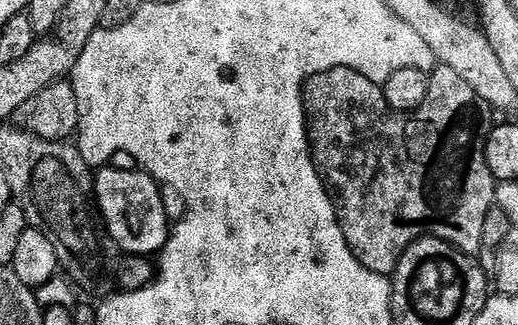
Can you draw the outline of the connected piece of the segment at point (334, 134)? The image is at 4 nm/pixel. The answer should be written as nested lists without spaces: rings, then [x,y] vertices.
[[[438,64],[430,74],[428,84],[428,96],[424,96],[424,104],[409,114],[397,114],[386,102],[382,94],[381,85],[368,76],[360,76],[347,66],[332,68],[328,72],[320,72],[312,76],[302,84],[302,111],[306,114],[306,140],[310,143],[310,159],[318,170],[320,180],[326,186],[330,198],[334,201],[334,211],[338,213],[338,223],[344,232],[344,240],[348,248],[368,268],[377,274],[393,275],[398,261],[403,252],[418,238],[439,238],[450,246],[456,247],[460,252],[476,256],[481,251],[481,236],[484,231],[484,220],[490,209],[496,206],[496,181],[488,168],[488,160],[485,159],[486,138],[492,129],[492,122],[486,119],[488,107],[485,102],[472,92],[472,87],[462,79],[453,68]]]

